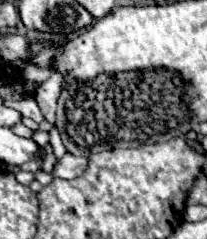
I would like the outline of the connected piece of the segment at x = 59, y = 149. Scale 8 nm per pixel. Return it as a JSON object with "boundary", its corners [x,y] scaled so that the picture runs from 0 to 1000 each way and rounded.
{"boundary":[[[271,527],[251,536],[251,552],[237,552],[242,586],[237,598],[246,603],[261,644],[271,653],[275,674],[309,653],[309,644],[324,636],[309,607],[300,603],[300,586],[290,577],[290,561],[280,552],[280,540]]]}

